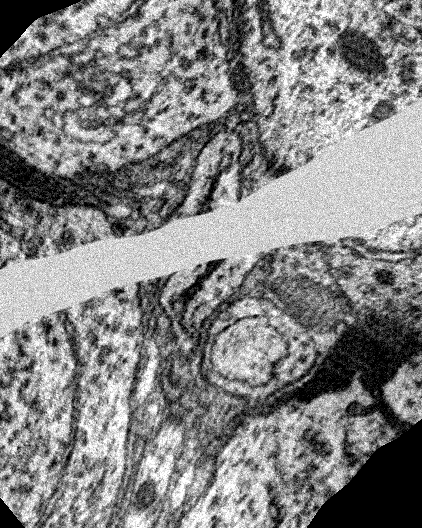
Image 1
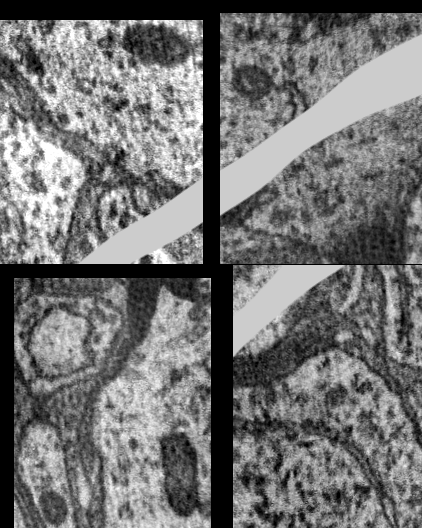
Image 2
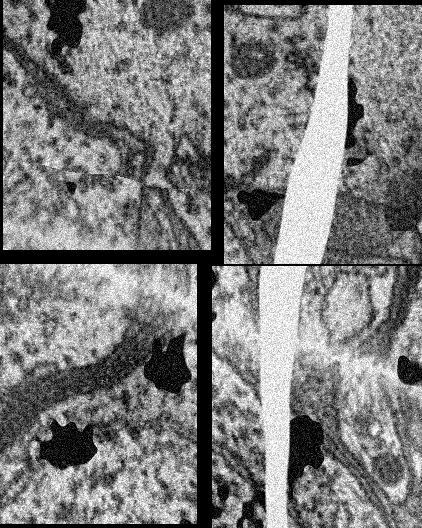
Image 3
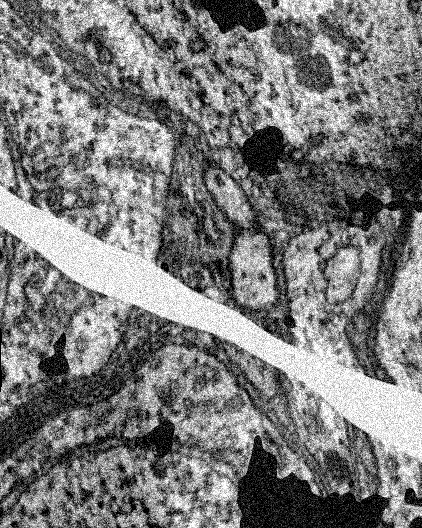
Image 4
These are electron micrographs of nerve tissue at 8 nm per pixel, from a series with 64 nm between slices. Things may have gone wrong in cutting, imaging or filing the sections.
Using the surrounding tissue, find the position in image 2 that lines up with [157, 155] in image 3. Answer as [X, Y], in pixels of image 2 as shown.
[122, 181]

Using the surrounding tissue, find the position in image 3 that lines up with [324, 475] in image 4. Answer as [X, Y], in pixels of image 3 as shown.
[373, 478]

